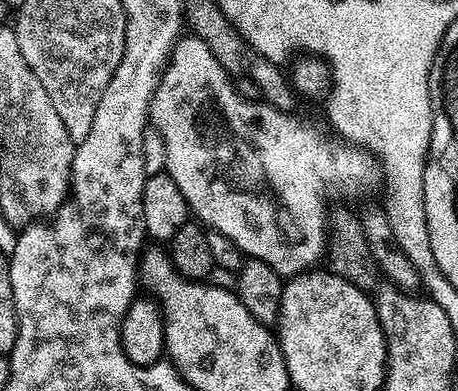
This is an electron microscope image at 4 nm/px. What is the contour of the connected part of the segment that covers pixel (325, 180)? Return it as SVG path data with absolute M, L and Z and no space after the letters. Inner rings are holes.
M193 34L183 35L175 42L173 50L170 52L170 59L166 61L165 68L162 69L162 77L158 79L158 85L154 91L154 97L150 99L149 123L164 138L164 154L166 155L166 175L180 186L180 194L184 194L186 207L191 213L194 212L199 221L207 229L214 229L226 238L235 243L235 246L251 260L268 262L272 270L277 272L283 278L289 278L298 275L315 267L318 259L323 259L324 253L328 248L328 207L326 208L326 199L329 196L358 196L361 192L370 192L374 187L383 183L382 165L378 163L377 156L367 152L361 146L355 146L349 142L343 142L341 139L333 138L329 140L318 128L313 128L310 124L305 124L302 120L297 120L297 115L289 112L276 110L271 104L263 102L261 99L246 101L234 89L234 81L229 72L216 62L216 57L200 38Z

